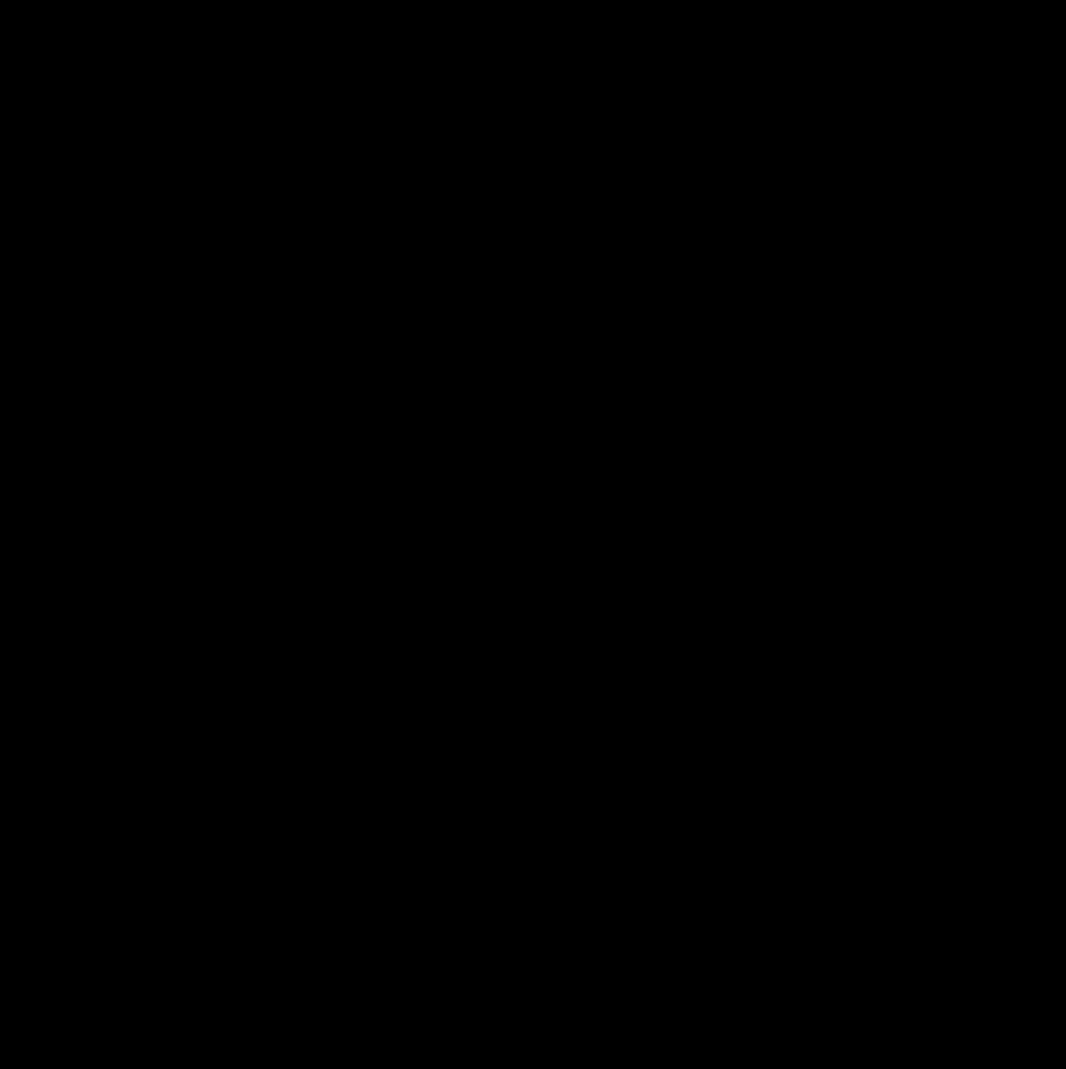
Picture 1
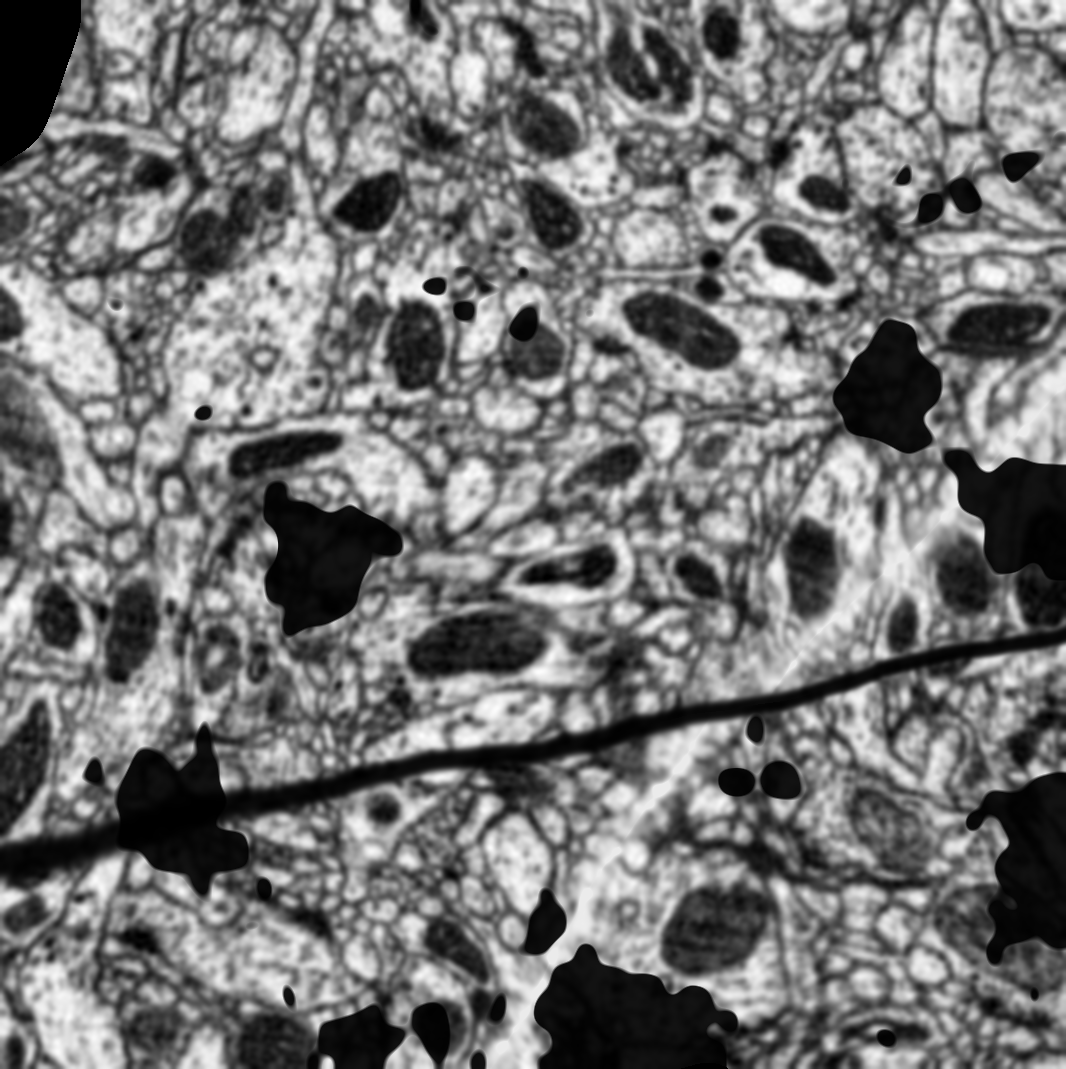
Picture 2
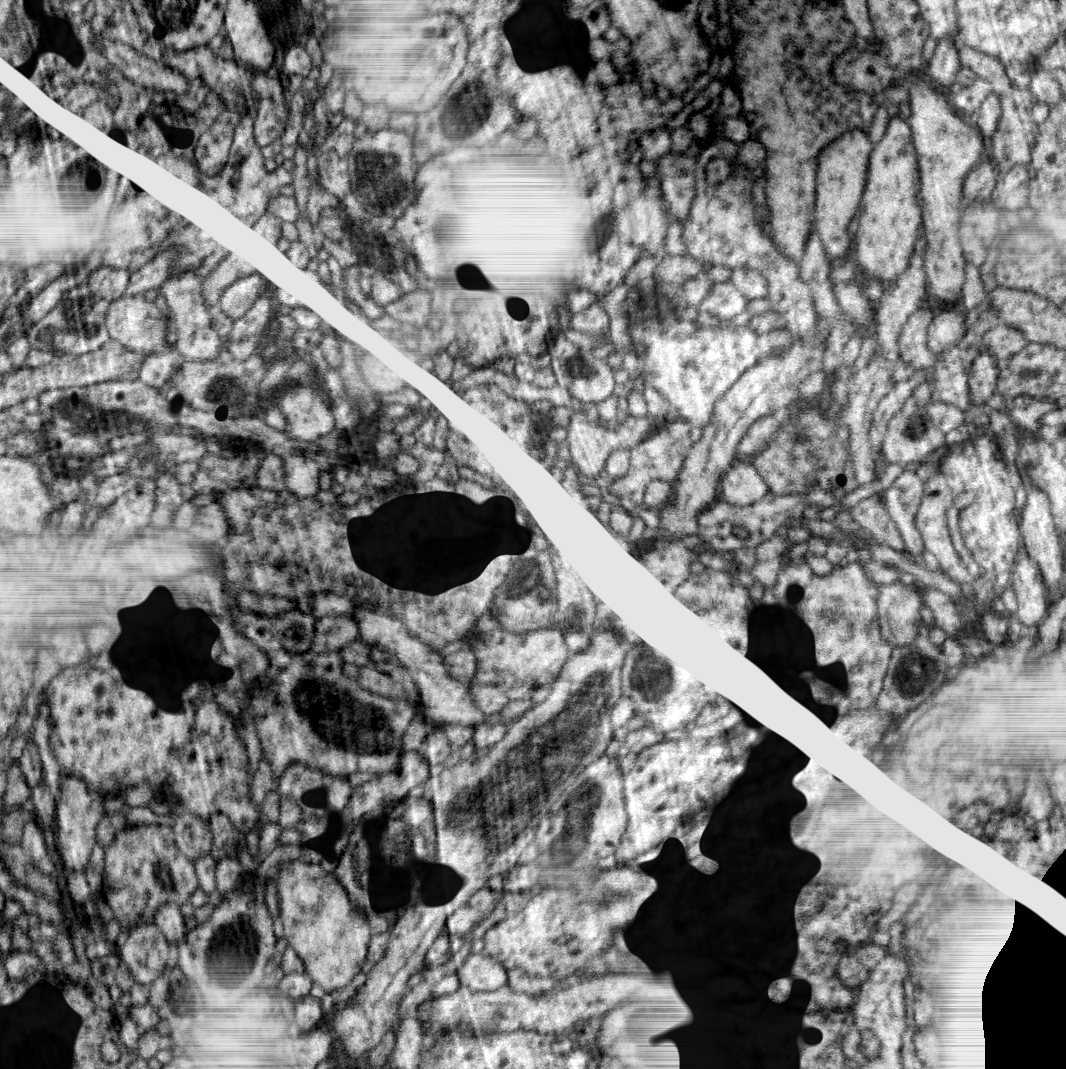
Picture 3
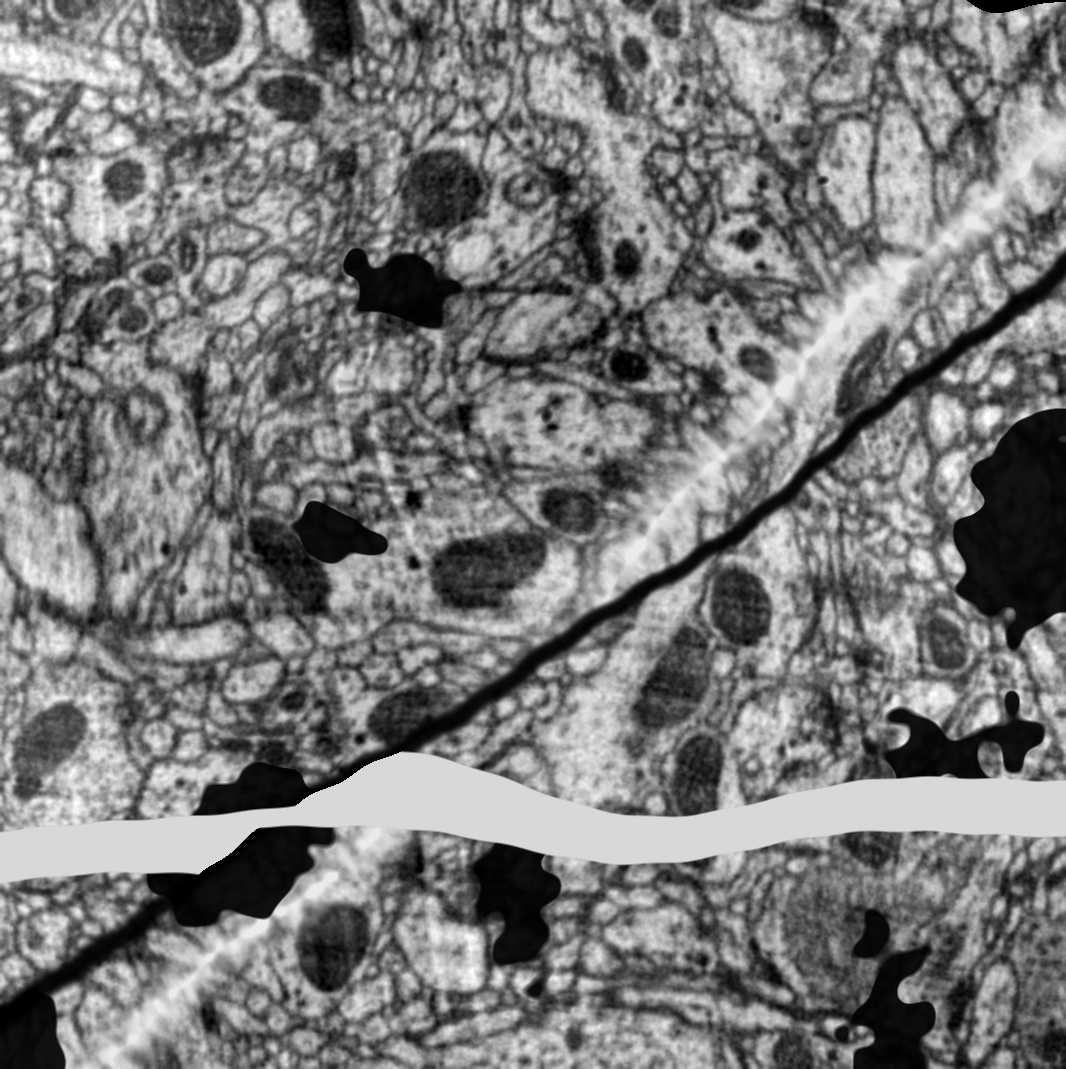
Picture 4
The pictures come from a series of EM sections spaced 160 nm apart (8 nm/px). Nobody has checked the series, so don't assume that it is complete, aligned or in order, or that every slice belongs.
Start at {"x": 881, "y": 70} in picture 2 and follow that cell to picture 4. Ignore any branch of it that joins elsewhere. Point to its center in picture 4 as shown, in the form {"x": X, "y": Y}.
{"x": 844, "y": 166}

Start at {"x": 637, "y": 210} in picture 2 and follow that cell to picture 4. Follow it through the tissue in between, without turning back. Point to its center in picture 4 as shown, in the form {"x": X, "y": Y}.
{"x": 535, "y": 324}

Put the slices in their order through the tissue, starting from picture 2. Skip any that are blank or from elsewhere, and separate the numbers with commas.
2, 4, 3

